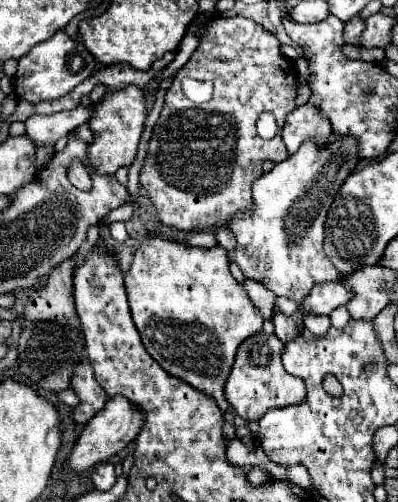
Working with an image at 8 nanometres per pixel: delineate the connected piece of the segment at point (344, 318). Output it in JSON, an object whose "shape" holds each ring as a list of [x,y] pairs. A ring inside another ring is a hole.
{"shape":[[[340,306],[340,308],[332,310],[330,320],[332,320],[332,326],[334,328],[344,328],[350,322],[350,314],[348,314],[348,310],[344,306]]]}

